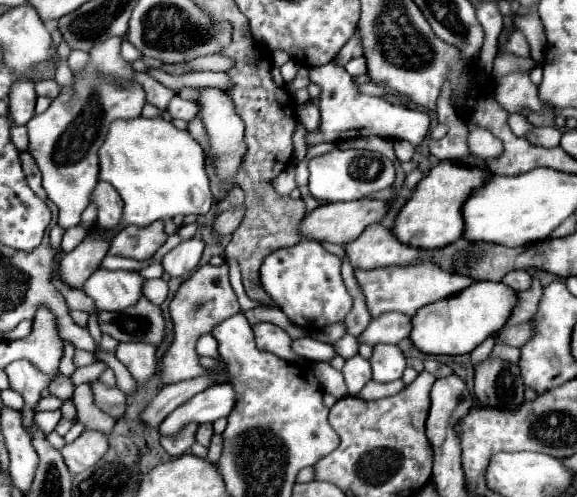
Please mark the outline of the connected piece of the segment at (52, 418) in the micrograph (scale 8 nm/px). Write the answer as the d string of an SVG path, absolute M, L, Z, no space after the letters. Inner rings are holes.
M59 410L56 411L41 411L35 415L35 422L39 422L39 428L45 432L45 434L51 434L55 430L59 420L62 417L62 413Z

